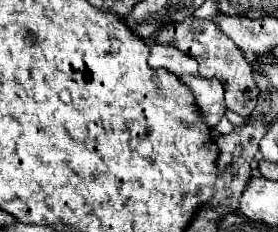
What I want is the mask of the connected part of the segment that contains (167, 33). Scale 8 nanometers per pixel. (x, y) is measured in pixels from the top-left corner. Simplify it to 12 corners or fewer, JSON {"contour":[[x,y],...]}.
{"contour":[[189,17],[155,39],[217,77],[243,117],[259,97],[253,69],[217,25]]}

